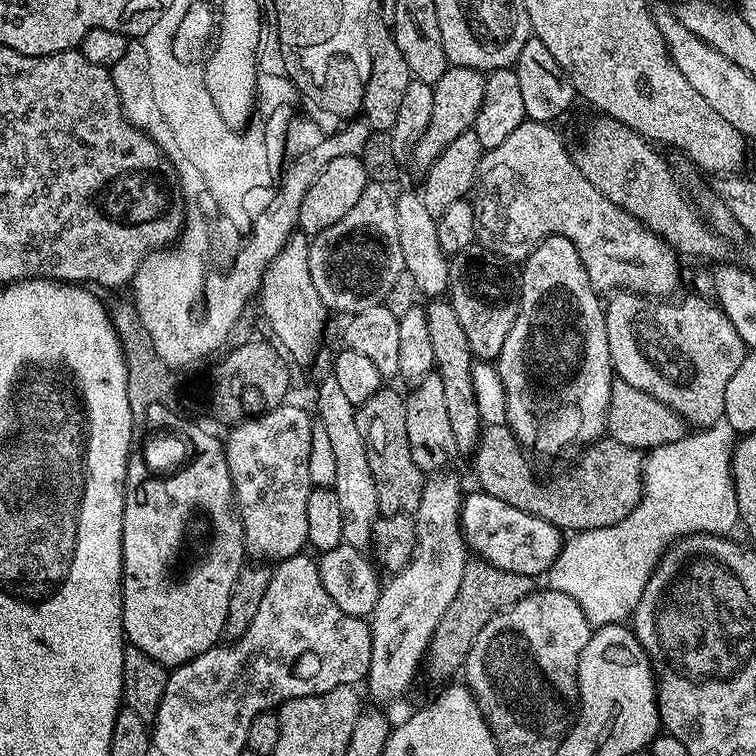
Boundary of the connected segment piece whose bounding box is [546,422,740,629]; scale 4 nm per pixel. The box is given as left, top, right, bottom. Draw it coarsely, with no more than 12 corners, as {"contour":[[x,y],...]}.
{"contour":[[721,422],[651,449],[622,522],[569,535],[547,587],[619,624],[664,549],[740,524]]}

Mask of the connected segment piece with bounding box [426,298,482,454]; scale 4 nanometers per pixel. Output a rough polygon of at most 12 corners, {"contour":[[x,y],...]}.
{"contour":[[432,298],[426,327],[456,452],[475,453],[482,421],[474,357],[451,303]]}

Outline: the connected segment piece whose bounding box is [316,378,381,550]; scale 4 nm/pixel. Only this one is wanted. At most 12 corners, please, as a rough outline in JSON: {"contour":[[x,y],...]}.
{"contour":[[335,379],[316,388],[318,423],[339,459],[343,543],[364,550],[381,515],[356,408]]}

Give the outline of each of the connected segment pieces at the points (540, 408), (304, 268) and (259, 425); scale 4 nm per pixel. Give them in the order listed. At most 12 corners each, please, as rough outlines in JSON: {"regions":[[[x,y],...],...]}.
{"regions":[[[570,238],[522,261],[494,365],[520,447],[608,427],[604,308]],[[299,230],[260,277],[259,311],[300,364],[326,317]],[[285,402],[222,447],[253,561],[308,544],[313,417]]]}

